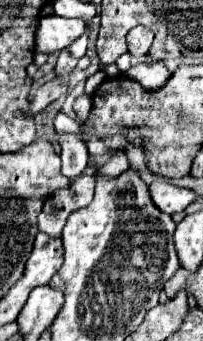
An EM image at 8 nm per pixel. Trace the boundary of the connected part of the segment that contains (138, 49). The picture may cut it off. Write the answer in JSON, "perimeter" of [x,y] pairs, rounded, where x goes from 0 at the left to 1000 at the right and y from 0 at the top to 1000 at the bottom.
{"perimeter":[[[670,76],[631,94],[621,106],[631,117],[631,152],[650,164],[719,164],[739,135],[749,135],[749,117],[759,117],[759,100],[729,88],[729,82],[700,82],[700,76]]]}

